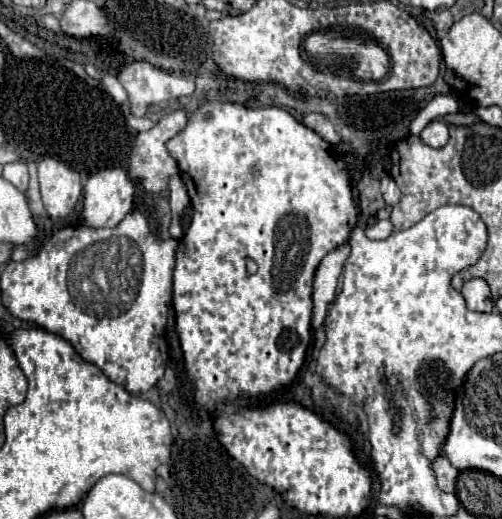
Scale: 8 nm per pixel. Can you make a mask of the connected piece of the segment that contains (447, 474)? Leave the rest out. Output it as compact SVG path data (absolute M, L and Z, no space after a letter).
M436 456L436 460L432 462L432 470L434 470L434 476L436 476L436 482L438 482L438 488L442 492L454 492L456 490L456 476L458 476L458 470L448 462L446 456Z

